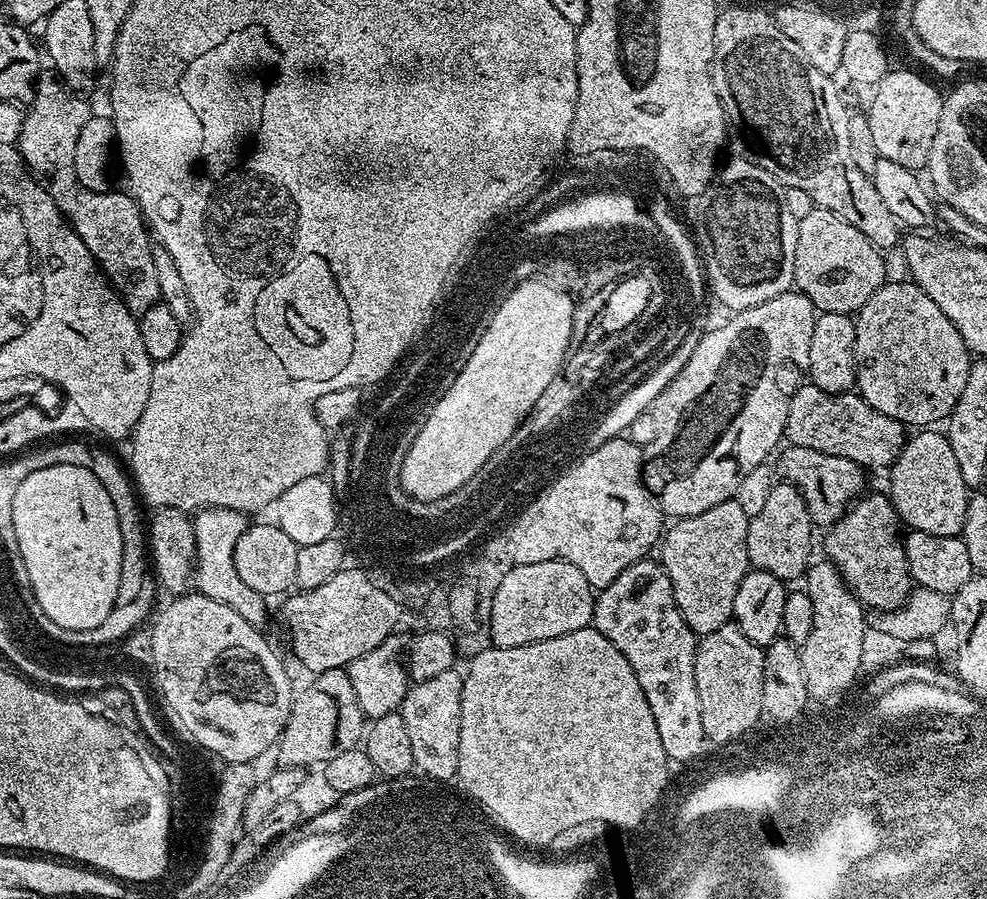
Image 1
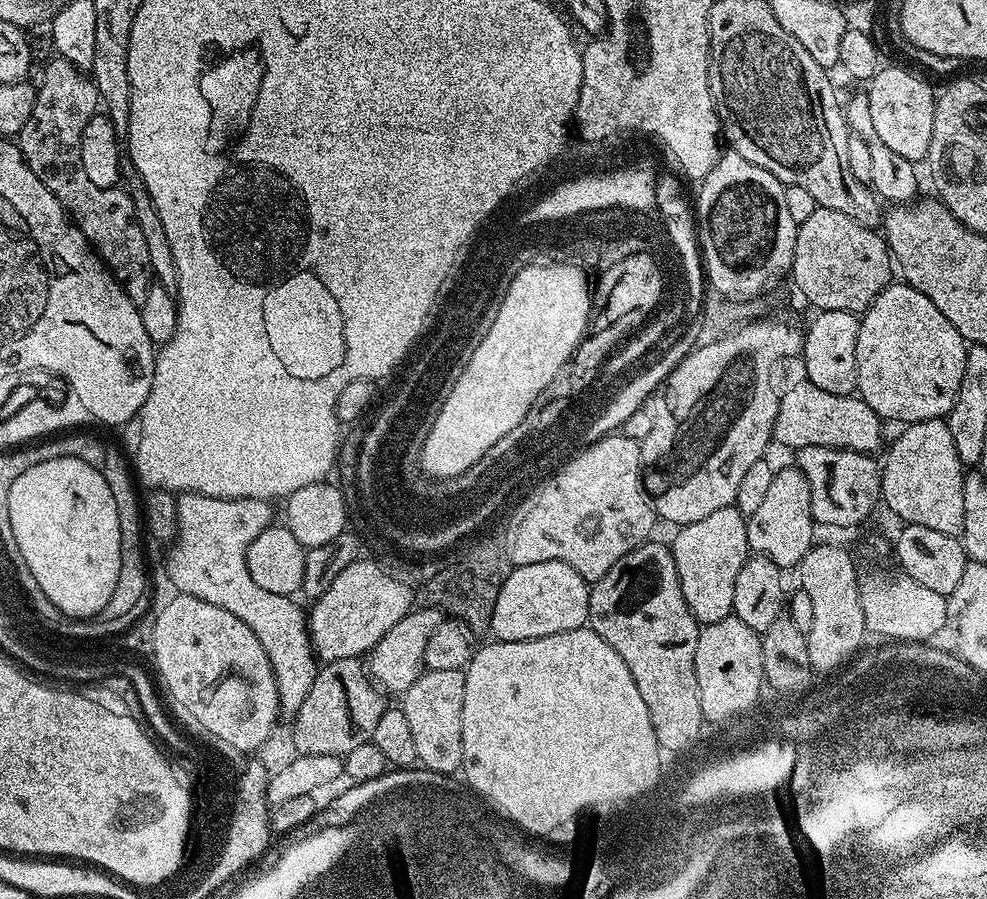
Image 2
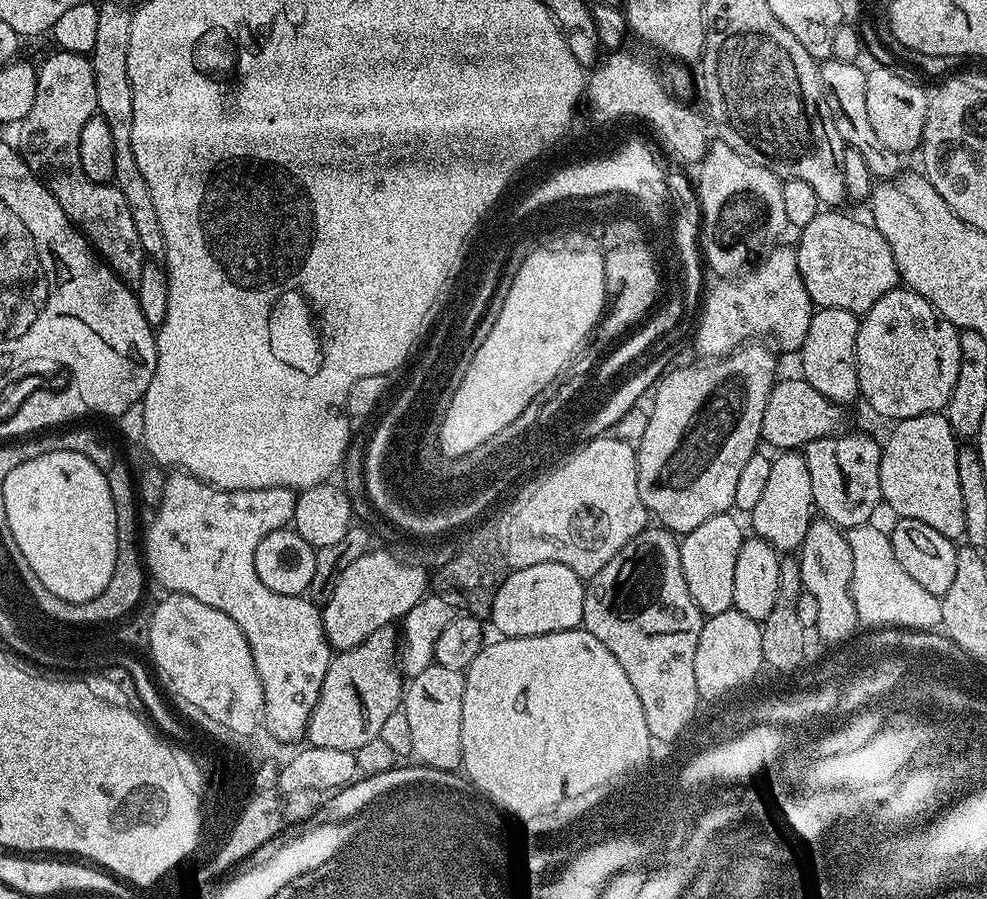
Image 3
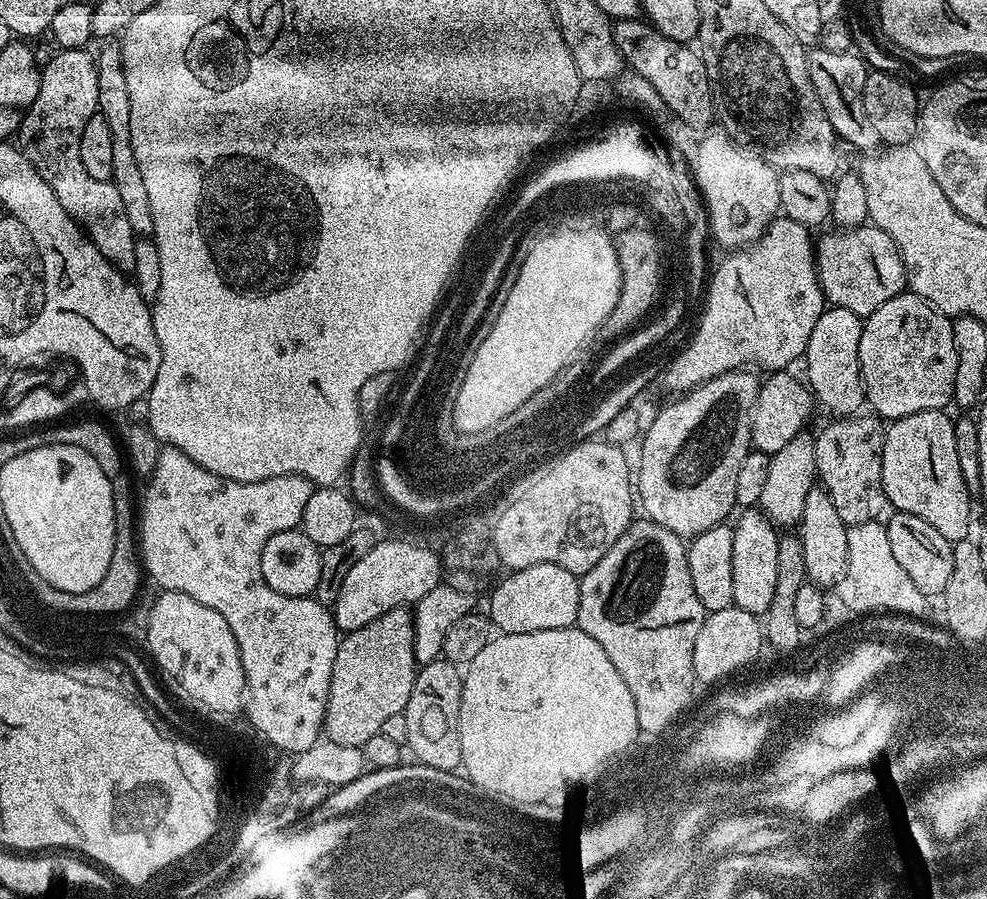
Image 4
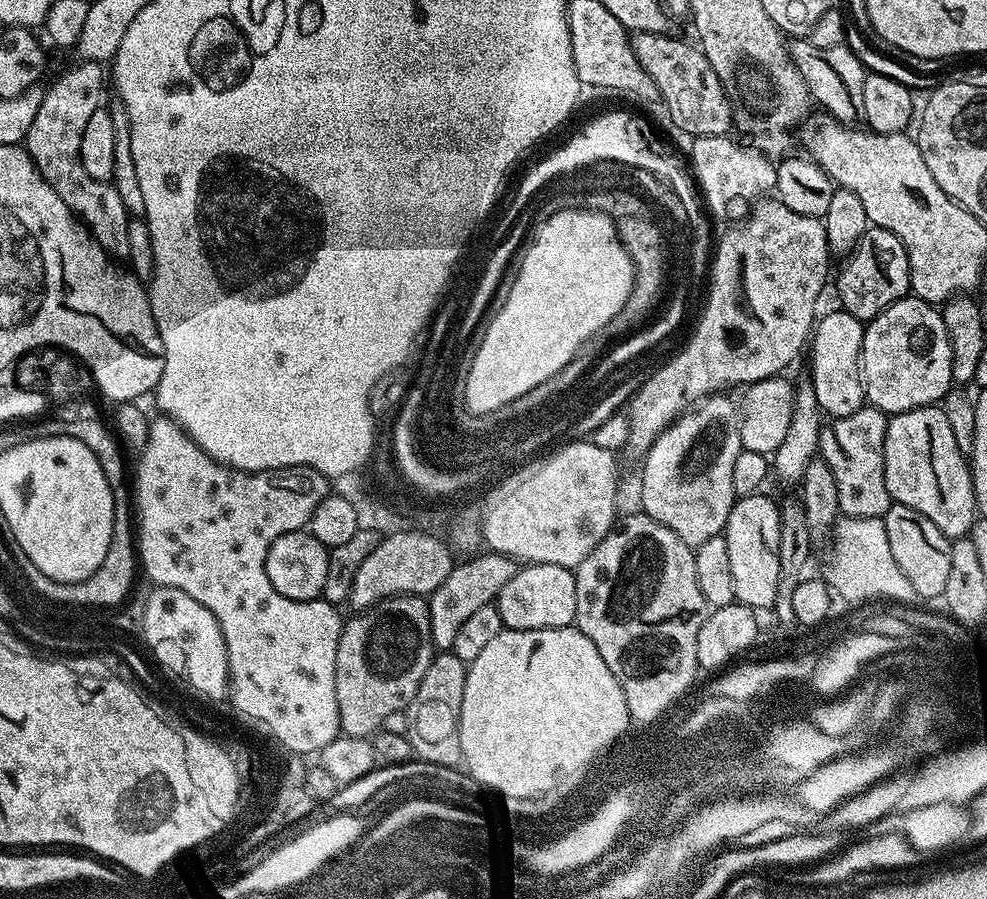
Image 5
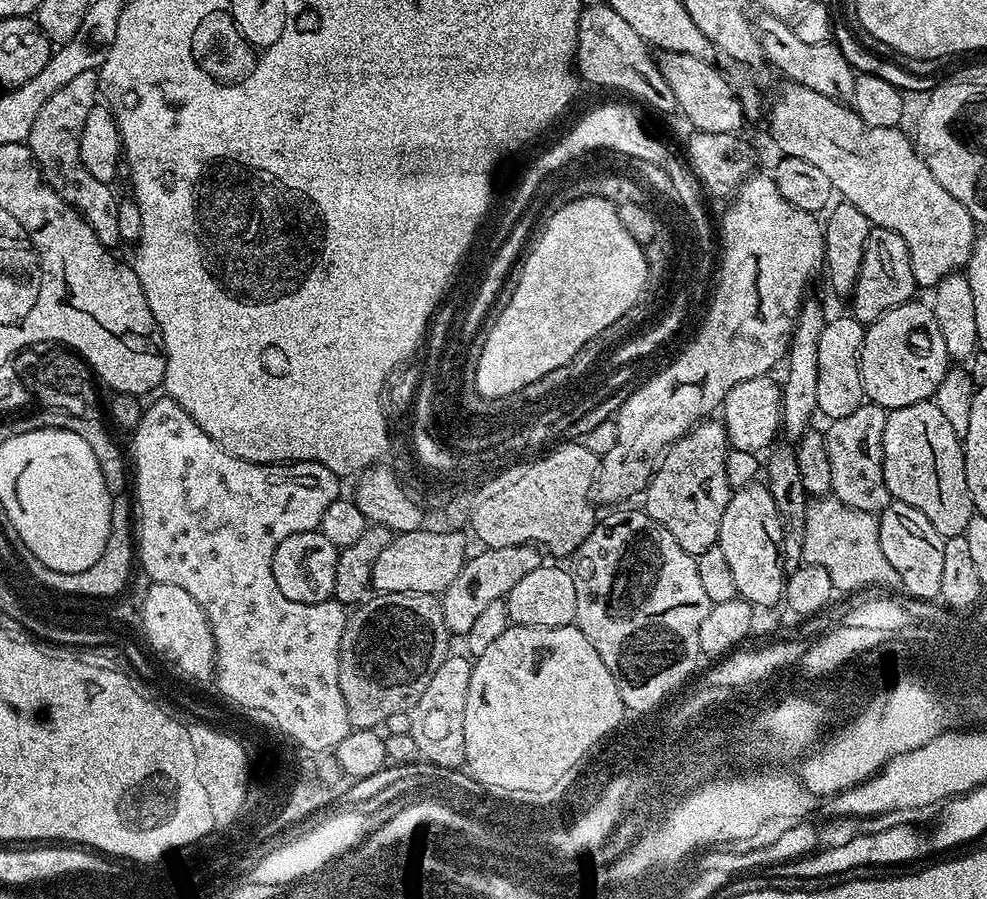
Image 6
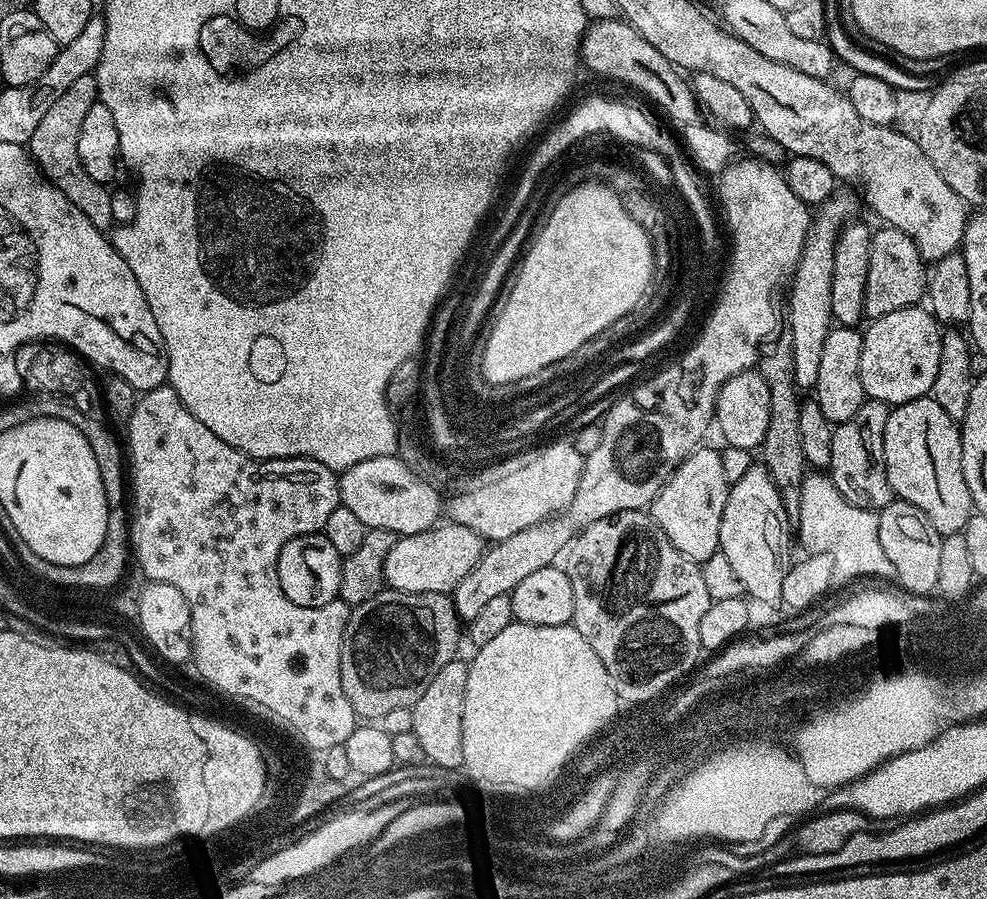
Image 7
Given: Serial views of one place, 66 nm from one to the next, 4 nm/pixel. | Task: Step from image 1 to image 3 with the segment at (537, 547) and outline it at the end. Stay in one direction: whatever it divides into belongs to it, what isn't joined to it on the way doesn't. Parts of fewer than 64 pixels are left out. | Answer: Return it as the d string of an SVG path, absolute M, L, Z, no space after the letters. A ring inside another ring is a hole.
M611 434L589 441L567 455L557 472L544 476L544 480L536 480L536 484L528 484L528 488L520 492L516 504L503 513L502 519L500 528L498 526L498 539L509 569L558 562L570 566L570 570L582 578L598 574L598 570L602 570L602 566L606 566L606 562L610 562L610 558L614 558L630 538L643 532L650 524L650 513L638 494L636 448Z

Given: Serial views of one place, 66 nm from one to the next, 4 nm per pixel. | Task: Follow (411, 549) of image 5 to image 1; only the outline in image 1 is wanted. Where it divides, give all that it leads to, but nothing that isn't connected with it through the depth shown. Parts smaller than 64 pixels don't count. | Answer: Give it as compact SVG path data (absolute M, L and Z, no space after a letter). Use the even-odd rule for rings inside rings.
M348 566L343 572L334 574L330 582L309 592L297 591L296 596L289 595L283 601L284 624L292 639L292 650L306 671L319 674L344 668L397 631L396 619L400 616L397 597L370 577L359 567Z

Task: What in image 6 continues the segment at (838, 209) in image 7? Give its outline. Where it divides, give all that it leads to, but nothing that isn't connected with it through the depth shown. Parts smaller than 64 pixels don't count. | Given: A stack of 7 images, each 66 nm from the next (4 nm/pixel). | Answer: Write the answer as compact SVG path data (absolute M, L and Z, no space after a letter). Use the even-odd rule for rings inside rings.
M812 298L805 299L800 305L800 313L796 319L796 330L792 333L792 341L788 343L788 355L786 365L788 369L784 372L782 379L782 391L780 397L784 403L784 415L782 417L782 432L789 441L796 442L803 437L804 433L809 431L812 415L815 417L818 412L818 338L822 338L822 330L826 323L824 308L818 301Z

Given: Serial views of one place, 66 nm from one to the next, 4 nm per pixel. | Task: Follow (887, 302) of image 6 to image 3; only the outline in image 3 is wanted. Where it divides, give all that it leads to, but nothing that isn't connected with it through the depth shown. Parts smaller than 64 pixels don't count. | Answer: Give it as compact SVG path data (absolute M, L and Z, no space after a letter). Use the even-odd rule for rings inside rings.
M821 210L805 228L799 229L800 241L795 241L794 244L798 270L802 274L806 292L810 294L816 308L850 310L863 314L871 310L874 302L878 302L878 298L882 298L887 292L897 287L901 279L898 266L894 262L894 254L890 250L890 242L882 238L876 225L867 219L855 220L854 217L840 211L844 210Z

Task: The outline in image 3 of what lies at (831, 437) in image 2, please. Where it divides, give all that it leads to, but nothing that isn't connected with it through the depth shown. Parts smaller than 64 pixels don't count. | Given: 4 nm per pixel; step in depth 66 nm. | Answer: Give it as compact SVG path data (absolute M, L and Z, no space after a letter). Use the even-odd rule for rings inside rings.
M780 378L772 385L772 392L768 395L766 414L762 414L760 434L765 445L769 444L770 447L776 448L772 450L800 450L804 445L814 442L818 438L837 435L843 429L840 427L844 424L844 412L845 409L841 405L830 402L822 394L818 394L818 390L814 390L814 386L810 386L810 382L806 382L802 378L796 378L796 380Z

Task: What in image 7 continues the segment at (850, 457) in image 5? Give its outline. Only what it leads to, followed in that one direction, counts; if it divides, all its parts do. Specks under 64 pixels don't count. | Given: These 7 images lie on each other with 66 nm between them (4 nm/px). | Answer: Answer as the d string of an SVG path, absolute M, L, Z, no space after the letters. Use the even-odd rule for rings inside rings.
M865 399L862 406L846 422L835 425L832 430L834 447L830 450L830 475L834 486L850 503L859 508L879 510L891 504L894 493L886 478L884 461L884 435L889 405L880 400Z

